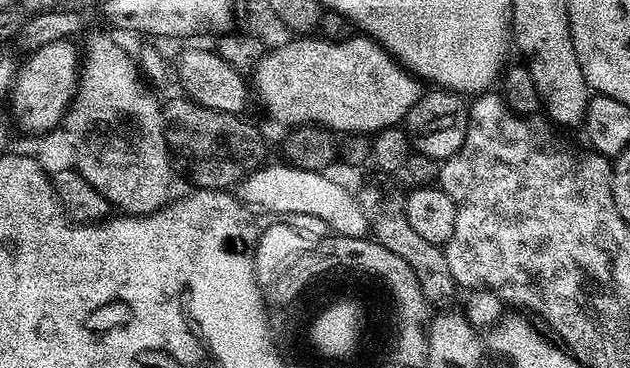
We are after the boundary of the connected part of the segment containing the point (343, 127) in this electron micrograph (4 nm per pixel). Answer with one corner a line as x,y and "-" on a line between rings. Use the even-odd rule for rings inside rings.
301,35
297,41
289,41
286,45
281,45
278,49
271,48
262,56
260,64
255,70
255,78
257,77
257,89
255,91
261,95
269,107
270,113
279,121
286,121
286,126
296,127
298,125
323,125
327,129
332,129
334,134
344,135
346,133
367,133
376,135
382,129
389,129
393,126
400,126
404,122
407,111
411,111
411,107
415,107
415,103
423,92
423,85
417,77
409,72
404,65
401,65
382,45
374,41
373,38
364,35
350,35
344,37
342,41
327,41
317,35

